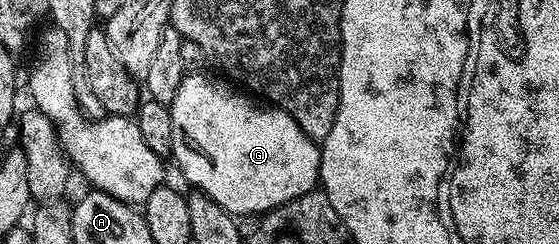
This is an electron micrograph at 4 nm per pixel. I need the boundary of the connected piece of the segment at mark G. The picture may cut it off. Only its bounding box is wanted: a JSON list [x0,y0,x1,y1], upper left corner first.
[169,72,322,215]

